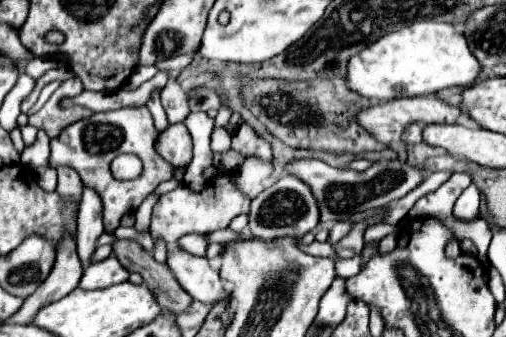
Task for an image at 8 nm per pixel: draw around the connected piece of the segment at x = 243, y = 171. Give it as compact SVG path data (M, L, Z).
M249 156L237 171L233 173L236 186L251 200L263 191L262 182L273 172L273 163L263 162L256 156Z

